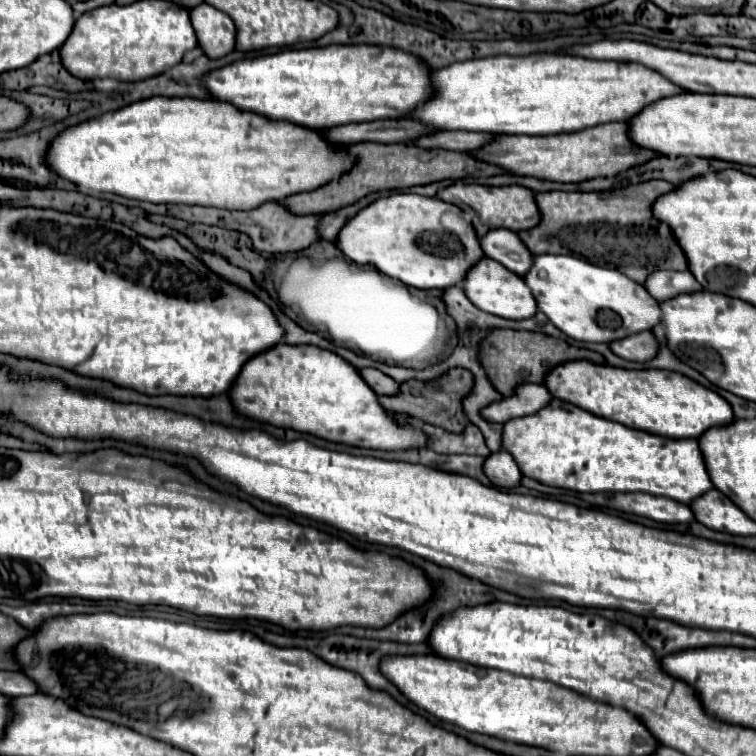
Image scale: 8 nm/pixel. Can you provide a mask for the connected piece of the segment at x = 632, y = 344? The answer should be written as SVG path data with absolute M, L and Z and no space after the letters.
M653 331L635 333L633 337L627 337L625 341L615 341L609 347L615 355L619 355L627 361L639 361L639 363L651 361L659 351L659 343L657 343Z

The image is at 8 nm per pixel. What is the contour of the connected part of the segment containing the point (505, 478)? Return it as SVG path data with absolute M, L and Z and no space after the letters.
M505 451L491 453L483 463L483 471L497 487L515 487L521 481L521 471L517 469L517 463Z

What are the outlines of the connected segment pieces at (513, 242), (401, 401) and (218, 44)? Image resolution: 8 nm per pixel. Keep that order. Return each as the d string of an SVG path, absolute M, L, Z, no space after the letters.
M509 229L489 231L481 239L481 247L487 257L499 261L505 267L511 267L511 271L517 275L527 273L533 265L533 253L525 247L525 243L517 237L515 231Z
M453 367L433 381L413 381L413 379L405 381L399 385L399 391L395 395L379 395L377 399L383 409L395 411L395 413L409 413L415 419L459 433L465 429L465 413L461 407L461 399L471 391L471 387L473 387L471 373L461 367Z
M201 3L189 11L191 25L197 35L197 45L209 59L221 59L235 47L235 25L229 15Z

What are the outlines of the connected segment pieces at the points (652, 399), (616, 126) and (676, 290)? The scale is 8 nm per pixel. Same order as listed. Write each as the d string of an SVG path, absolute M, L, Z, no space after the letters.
M569 361L553 367L547 373L545 387L553 397L573 403L597 417L613 419L625 427L671 439L697 439L709 427L727 425L733 421L733 411L721 395L675 371L621 369L611 365L595 365L591 361Z
M605 123L597 127L589 127L577 133L561 133L561 135L545 135L545 137L529 137L529 135L499 135L491 145L485 145L473 157L499 165L515 175L529 175L547 181L561 183L581 183L595 177L615 177L633 165L643 165L661 153L643 149L629 141L625 123Z
M685 271L685 273L653 273L653 277L645 281L645 289L661 303L683 293L701 291L703 287L689 271Z

